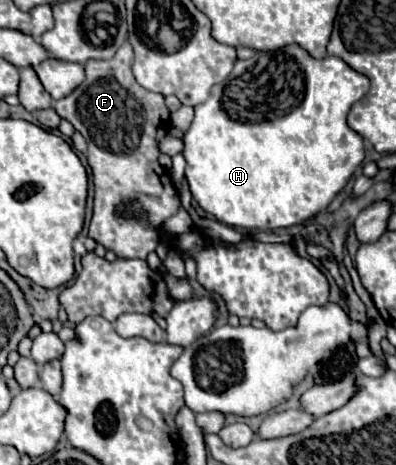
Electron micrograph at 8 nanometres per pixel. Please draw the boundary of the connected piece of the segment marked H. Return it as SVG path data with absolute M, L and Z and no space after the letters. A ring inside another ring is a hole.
M287 45L283 49L277 49L277 53L263 53L261 51L261 53L255 53L251 59L237 61L231 75L227 77L227 81L213 85L209 99L195 107L195 119L183 137L183 141L185 141L183 157L187 161L185 177L189 181L189 189L193 193L193 199L201 205L203 211L211 213L217 221L231 225L231 227L247 229L247 231L255 231L255 229L273 231L277 227L293 227L293 225L299 225L307 219L311 219L313 215L323 211L333 201L333 197L347 185L353 171L361 165L361 161L365 157L363 137L347 125L347 113L349 113L351 105L355 101L359 101L367 91L369 91L369 79L363 73L357 73L355 69L351 69L343 59L333 57L333 55L327 55L325 59L313 59L305 49L301 49L297 45ZM251 77L257 79L253 95L249 93L249 79Z

